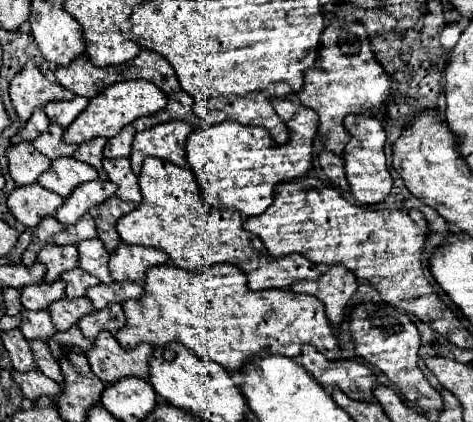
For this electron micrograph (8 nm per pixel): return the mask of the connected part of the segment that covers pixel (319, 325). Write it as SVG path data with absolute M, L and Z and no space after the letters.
M163 264L163 266L151 266L145 272L145 294L137 300L123 302L123 312L127 318L127 324L115 334L119 344L129 350L135 348L141 342L149 342L153 346L165 346L169 342L181 342L185 348L191 352L215 360L227 370L241 370L243 364L263 352L275 352L275 354L285 354L289 358L297 358L301 354L303 344L315 346L321 354L327 358L337 358L339 356L339 342L333 334L333 328L329 326L329 320L325 316L323 304L309 294L295 294L292 290L247 290L247 280L245 274L233 266L233 264L213 264L207 266L201 272L193 270L183 270L173 264Z

